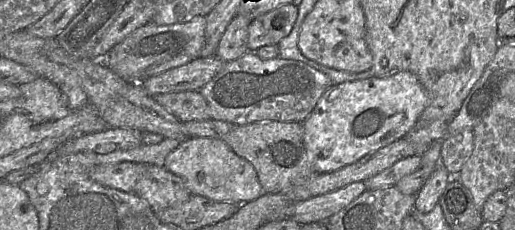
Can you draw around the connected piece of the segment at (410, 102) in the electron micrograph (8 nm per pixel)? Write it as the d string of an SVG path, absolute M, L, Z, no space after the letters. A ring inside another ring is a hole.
M409 71L329 86L302 122L304 146L314 173L338 170L404 137L427 105L427 93Z

